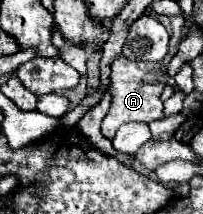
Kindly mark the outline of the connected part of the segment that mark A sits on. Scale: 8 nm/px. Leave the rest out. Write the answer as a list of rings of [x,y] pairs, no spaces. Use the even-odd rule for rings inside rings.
[[[124,56],[116,58],[110,66],[112,74],[112,106],[102,120],[102,136],[112,140],[116,130],[126,122],[152,122],[162,118],[162,100],[160,94],[164,90],[164,80],[154,80],[150,84],[144,82],[144,74],[150,72],[150,68],[142,68],[142,60],[126,60]]]

